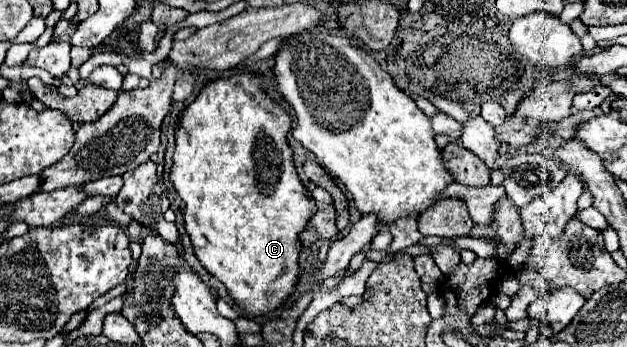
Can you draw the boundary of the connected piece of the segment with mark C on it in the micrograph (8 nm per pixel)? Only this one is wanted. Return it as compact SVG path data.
M240 73L240 75L230 75L230 77L218 77L214 81L208 81L198 97L184 109L182 117L180 117L180 125L176 127L176 149L174 149L174 157L172 157L172 171L170 171L170 181L176 189L176 193L180 195L180 199L186 203L186 211L184 211L184 227L192 239L194 245L194 253L198 257L198 261L202 263L202 267L212 273L220 283L226 285L230 297L248 313L252 315L262 315L268 313L272 309L276 309L284 299L288 299L288 295L292 293L298 277L300 277L300 267L298 267L298 253L302 249L302 245L298 243L298 233L306 227L308 219L316 213L316 203L314 199L308 195L308 191L304 193L304 185L296 173L294 161L292 161L292 149L288 145L288 131L292 127L292 119L286 113L284 107L280 107L262 87L262 75L258 73Z

